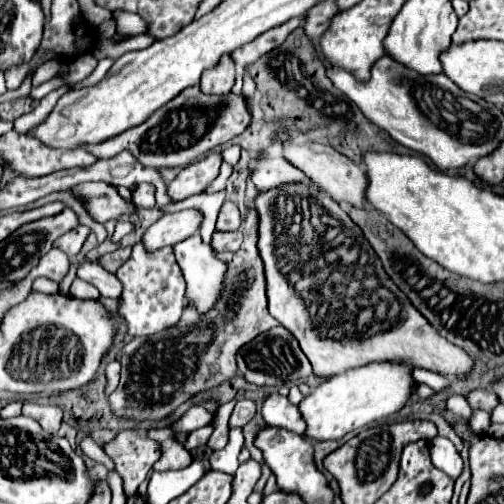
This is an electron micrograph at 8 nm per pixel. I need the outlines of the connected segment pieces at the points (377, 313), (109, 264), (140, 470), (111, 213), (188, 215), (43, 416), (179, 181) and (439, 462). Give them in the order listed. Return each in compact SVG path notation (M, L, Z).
M281 186L281 190L259 194L255 208L261 214L261 258L265 258L269 314L297 338L317 378L327 380L345 370L383 360L409 362L417 368L447 374L455 380L469 378L475 360L463 348L453 346L443 338L409 302L385 272L361 228L329 194L309 190L309 186Z
M127 246L127 248L117 248L115 252L109 252L109 254L101 256L101 258L99 258L99 264L101 264L105 270L115 272L129 256L131 256L131 248L129 248L129 246Z
M121 430L111 442L103 444L103 450L115 464L115 470L123 478L127 497L132 496L161 458L161 444L147 438L139 430Z
M85 182L75 186L73 192L85 200L87 210L97 222L119 220L121 216L131 216L137 210L131 200L121 198L117 188L107 186L105 182Z
M195 208L181 210L181 212L169 212L145 232L143 244L147 246L147 250L157 250L163 246L177 244L189 238L191 234L199 232L201 222L203 222L203 214L201 210L195 210Z
M23 404L23 416L29 416L41 424L41 428L49 434L57 434L61 426L63 412L59 406L39 406L39 404Z
M215 150L215 152L209 152L205 158L189 164L187 168L183 168L177 178L169 184L167 188L167 194L173 198L173 200L183 200L183 198L189 198L193 194L199 194L205 190L205 186L217 178L219 174L219 168L221 168L221 152Z
M435 436L431 440L431 462L435 468L449 474L453 480L457 480L463 474L463 458L451 444L451 440L443 436Z

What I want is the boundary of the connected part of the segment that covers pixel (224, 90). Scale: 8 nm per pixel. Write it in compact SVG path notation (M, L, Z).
M231 56L221 58L221 66L209 70L209 74L203 74L199 82L205 94L219 94L219 96L231 94L233 84L235 84L235 66Z

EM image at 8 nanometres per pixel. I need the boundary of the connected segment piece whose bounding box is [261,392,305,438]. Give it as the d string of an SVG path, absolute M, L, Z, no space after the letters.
M273 392L265 400L261 412L263 412L263 418L265 418L265 422L269 426L273 426L273 428L285 428L285 430L295 432L301 438L305 438L305 420L303 420L299 408L293 406L287 398L279 396L277 392Z

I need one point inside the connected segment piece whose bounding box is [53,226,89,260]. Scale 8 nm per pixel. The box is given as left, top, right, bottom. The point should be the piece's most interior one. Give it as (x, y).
(70, 243)

